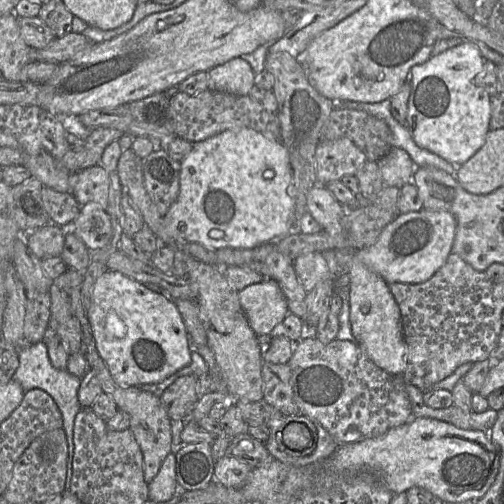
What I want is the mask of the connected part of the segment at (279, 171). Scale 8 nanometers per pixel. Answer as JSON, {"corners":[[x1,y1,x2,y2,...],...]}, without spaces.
{"corners":[[238,128,225,130,203,141,192,143,192,150,180,162,181,172,179,195,165,215,165,221,174,225,183,238,189,242,198,242,208,249,216,252,216,250,220,248,254,248,264,243,270,242,276,237,285,237,290,235,289,230,292,226,294,201,287,193,287,188,292,181,292,169,290,165,289,152,282,141,269,138,251,128]]}

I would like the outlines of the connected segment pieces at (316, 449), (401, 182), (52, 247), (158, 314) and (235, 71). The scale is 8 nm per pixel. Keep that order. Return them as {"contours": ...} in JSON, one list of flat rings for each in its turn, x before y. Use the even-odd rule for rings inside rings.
{"contours":[[[290,415,281,420,273,420,269,423,269,437,264,443,268,452,275,459,289,465,303,466,323,462,329,458,338,448,339,443,319,423,313,422,306,416],[291,422,302,423,310,430,312,439,310,445,302,450,291,450,286,448,281,451,276,440,276,432,283,430]],[[392,147,377,164,385,186,401,188,413,183,416,165,405,150]],[[59,224,39,227,27,236,27,246,40,260,42,258,58,257,64,247,65,233,59,227]],[[107,270,98,277,93,286,87,319,99,355,113,379,123,387,157,383,191,363,189,334,176,304,119,271]],[[235,57,208,71,208,89,248,95,254,85,255,74,248,61]]]}

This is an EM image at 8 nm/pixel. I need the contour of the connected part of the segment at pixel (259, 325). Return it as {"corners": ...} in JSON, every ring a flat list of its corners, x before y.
{"corners":[[264,279,238,292,240,304,257,335,270,334,290,312,287,299,274,279]]}

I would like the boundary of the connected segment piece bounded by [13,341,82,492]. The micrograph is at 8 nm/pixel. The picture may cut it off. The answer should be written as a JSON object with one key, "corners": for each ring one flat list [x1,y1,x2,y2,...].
{"corners":[[37,342,19,347,19,366,13,379,17,381,26,393,31,389,42,389,47,392,57,404,63,418,63,429,68,443,67,473,64,492,69,492,72,479,72,462,74,456,74,421,77,413,82,409,78,400,78,389,81,378,72,375,67,370,54,368,48,356,48,348,44,342]]}

